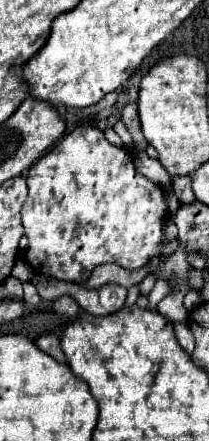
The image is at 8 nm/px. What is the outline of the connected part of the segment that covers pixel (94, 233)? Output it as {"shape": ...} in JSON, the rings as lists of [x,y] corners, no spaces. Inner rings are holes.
{"shape":[[[77,127],[59,139],[41,159],[37,159],[37,163],[33,163],[27,173],[27,187],[29,195],[21,209],[21,221],[29,239],[25,259],[45,277],[81,285],[97,265],[117,263],[123,269],[141,269],[149,259],[157,255],[169,257],[177,249],[177,241],[163,245],[165,221],[169,217],[165,193],[135,169],[127,149],[111,145],[97,127]]]}

